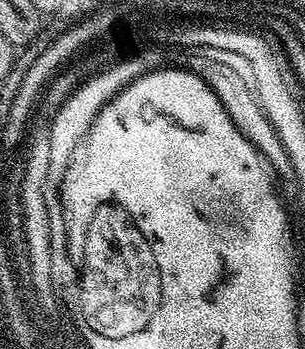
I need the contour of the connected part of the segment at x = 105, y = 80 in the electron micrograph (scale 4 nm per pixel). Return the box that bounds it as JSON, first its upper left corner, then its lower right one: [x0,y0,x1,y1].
[43,52,153,303]

